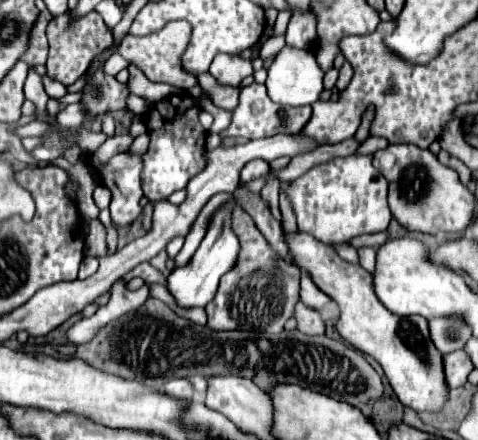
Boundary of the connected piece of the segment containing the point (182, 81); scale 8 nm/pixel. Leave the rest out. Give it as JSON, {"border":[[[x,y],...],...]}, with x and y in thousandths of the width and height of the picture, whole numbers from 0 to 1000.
{"border":[[[351,50],[339,68],[310,82],[264,82],[247,105],[247,123],[255,123],[272,145],[289,150],[310,182],[347,186],[374,205],[395,207],[414,180],[406,168],[381,155],[381,123],[397,95],[397,55],[393,50]]]}

